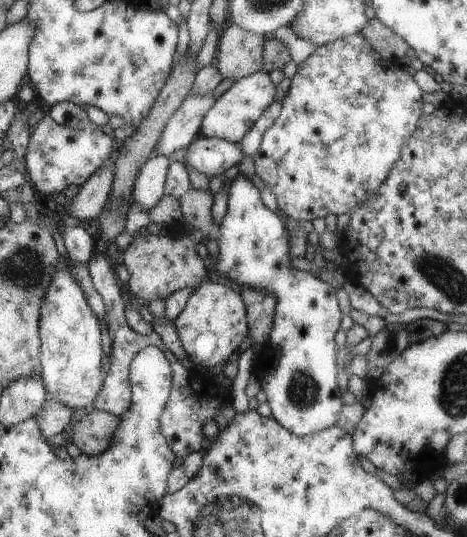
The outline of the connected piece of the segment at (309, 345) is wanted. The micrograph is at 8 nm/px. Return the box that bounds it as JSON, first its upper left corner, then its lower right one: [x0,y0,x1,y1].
[215,174,343,436]

